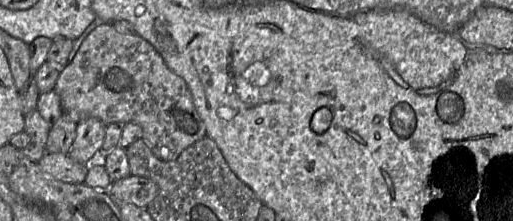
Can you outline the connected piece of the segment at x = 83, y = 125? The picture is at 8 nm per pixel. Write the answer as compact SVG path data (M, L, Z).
M84 118L77 122L76 138L69 155L76 162L87 164L102 152L106 126L97 118Z

